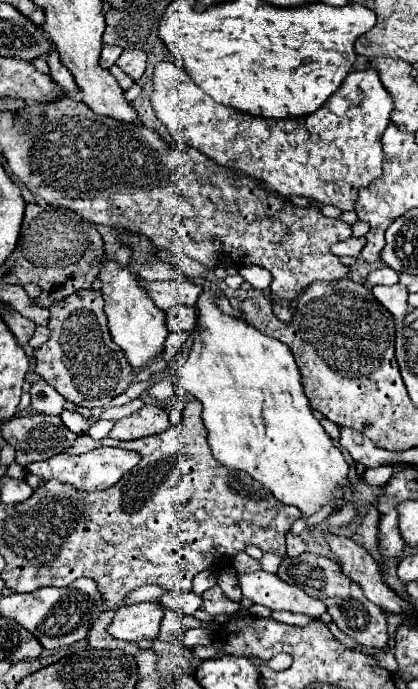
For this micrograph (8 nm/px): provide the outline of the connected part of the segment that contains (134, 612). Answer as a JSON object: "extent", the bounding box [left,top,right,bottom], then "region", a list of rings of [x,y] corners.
{"extent":[108,603,162,641],"region":[[[136,603],[132,607],[122,607],[108,627],[108,633],[116,639],[142,641],[156,639],[162,621],[162,609],[156,603]]]}

